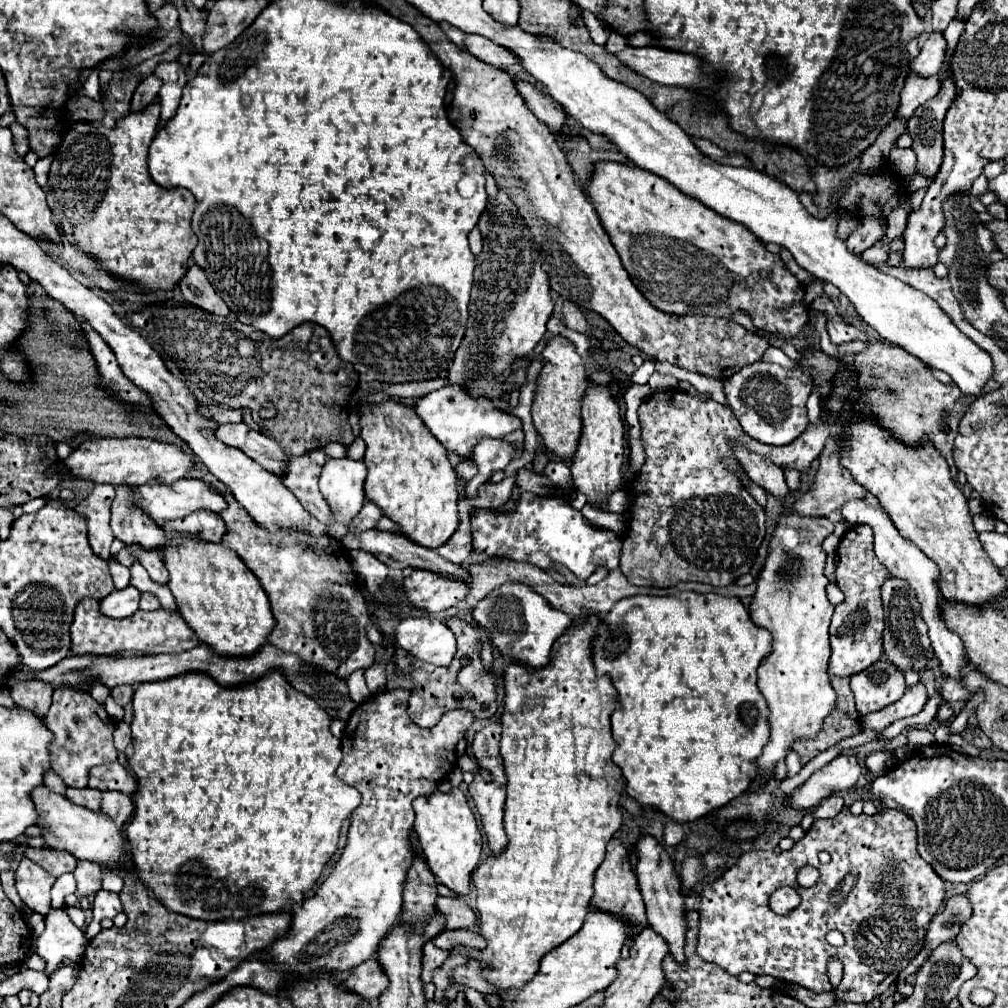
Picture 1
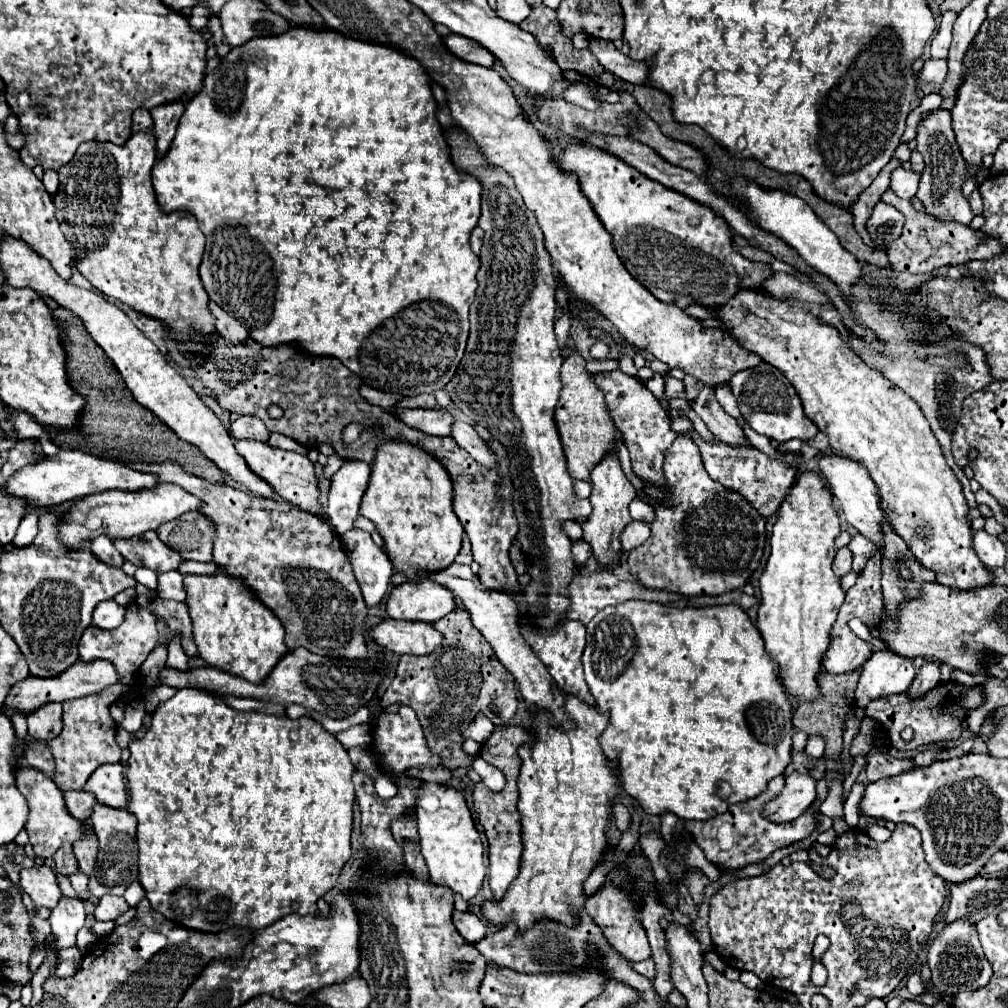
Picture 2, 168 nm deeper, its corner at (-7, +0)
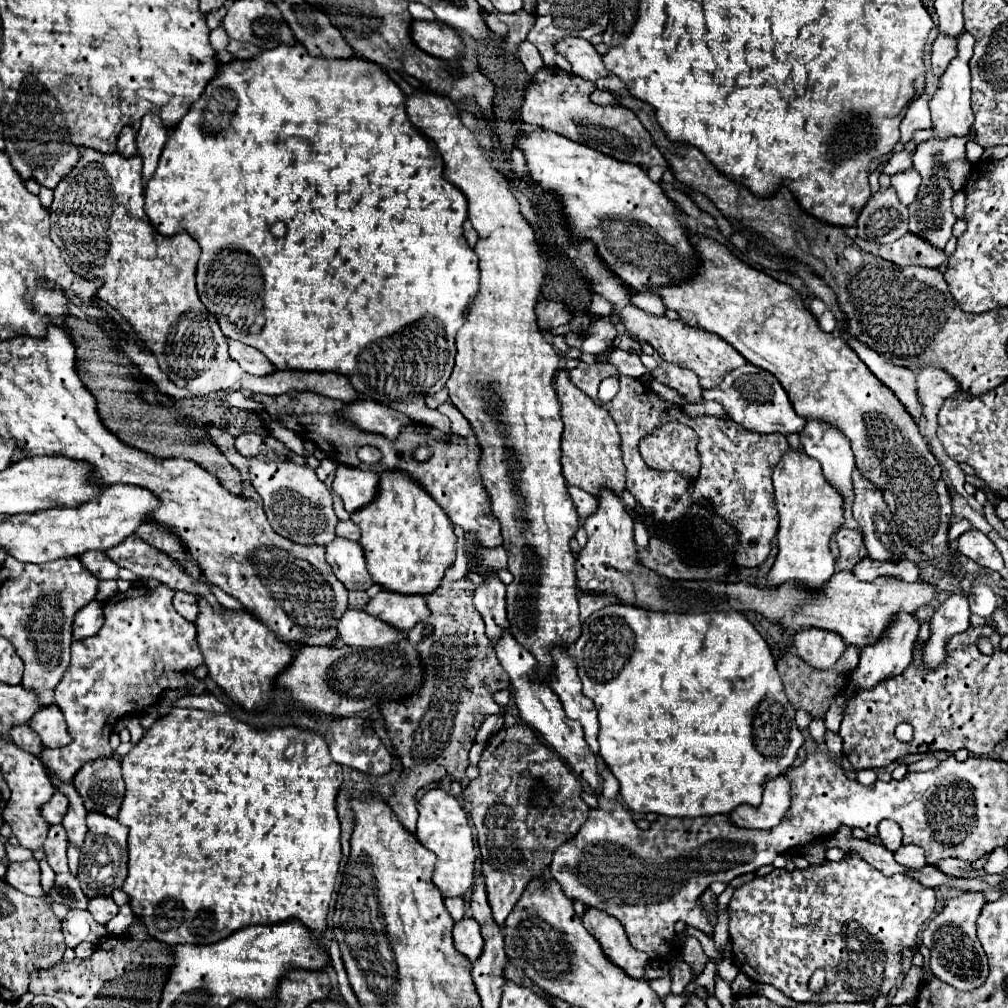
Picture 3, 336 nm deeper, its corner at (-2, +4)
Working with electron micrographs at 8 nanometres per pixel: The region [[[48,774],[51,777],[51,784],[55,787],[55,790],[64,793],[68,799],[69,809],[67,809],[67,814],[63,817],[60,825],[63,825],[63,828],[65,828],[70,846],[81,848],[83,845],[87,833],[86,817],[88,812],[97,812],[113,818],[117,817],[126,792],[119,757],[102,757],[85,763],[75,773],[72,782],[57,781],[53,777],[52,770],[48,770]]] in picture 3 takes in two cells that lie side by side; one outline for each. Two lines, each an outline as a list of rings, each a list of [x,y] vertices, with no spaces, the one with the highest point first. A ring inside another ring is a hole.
[[[102,757],[85,763],[72,783],[87,812],[117,817],[126,792],[119,757]]]
[[[48,770],[48,774],[51,777],[51,784],[55,787],[55,790],[64,793],[68,799],[69,809],[67,809],[67,814],[63,817],[62,823],[60,823],[67,833],[68,844],[81,848],[84,839],[86,839],[86,817],[88,814],[83,800],[72,782],[57,781],[53,777],[52,770]]]

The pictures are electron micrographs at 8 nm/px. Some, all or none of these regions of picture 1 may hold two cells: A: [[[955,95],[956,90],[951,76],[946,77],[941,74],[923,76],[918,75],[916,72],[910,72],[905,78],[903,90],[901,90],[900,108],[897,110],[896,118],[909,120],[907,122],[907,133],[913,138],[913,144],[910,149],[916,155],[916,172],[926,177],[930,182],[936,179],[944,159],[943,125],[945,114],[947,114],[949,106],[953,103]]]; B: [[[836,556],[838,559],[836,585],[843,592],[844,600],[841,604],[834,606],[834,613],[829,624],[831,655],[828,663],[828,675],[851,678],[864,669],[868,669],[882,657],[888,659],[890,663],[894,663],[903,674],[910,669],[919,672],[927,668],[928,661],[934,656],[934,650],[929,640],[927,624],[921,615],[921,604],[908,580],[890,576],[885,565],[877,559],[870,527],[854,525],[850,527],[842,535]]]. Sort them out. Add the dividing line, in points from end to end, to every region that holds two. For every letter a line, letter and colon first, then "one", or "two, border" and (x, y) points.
A: two, border (943, 76), (940, 81), (940, 88), (934, 96), (921, 105), (909, 120)
B: two, border (890, 576), (880, 585), (879, 590), (883, 614), (881, 634), (883, 656)

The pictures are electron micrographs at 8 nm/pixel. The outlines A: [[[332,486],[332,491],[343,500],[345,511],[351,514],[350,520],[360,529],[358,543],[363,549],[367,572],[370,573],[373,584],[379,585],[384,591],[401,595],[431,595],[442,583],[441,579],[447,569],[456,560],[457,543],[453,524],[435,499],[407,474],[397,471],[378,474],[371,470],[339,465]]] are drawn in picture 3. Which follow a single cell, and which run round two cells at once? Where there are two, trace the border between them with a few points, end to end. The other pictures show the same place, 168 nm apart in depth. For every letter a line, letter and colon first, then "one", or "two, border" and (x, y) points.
A: two, border (380, 474), (378, 491), (374, 498), (368, 504), (350, 513)

